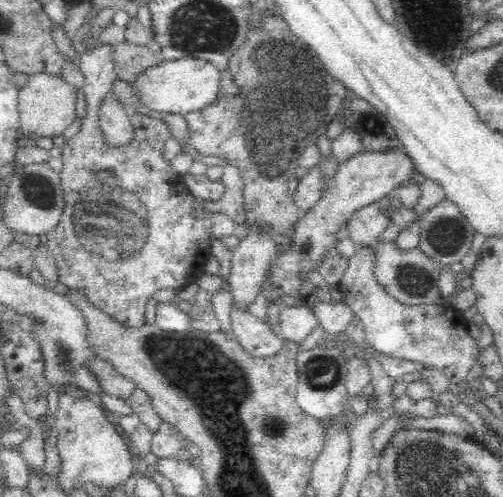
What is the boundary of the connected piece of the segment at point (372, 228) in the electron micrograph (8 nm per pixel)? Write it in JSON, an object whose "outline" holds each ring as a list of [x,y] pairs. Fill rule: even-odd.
{"outline":[[[372,203],[372,205],[356,209],[346,221],[344,229],[348,239],[356,247],[372,247],[376,245],[376,237],[386,229],[388,223],[390,223],[390,217],[384,217],[378,211],[378,207]]]}

